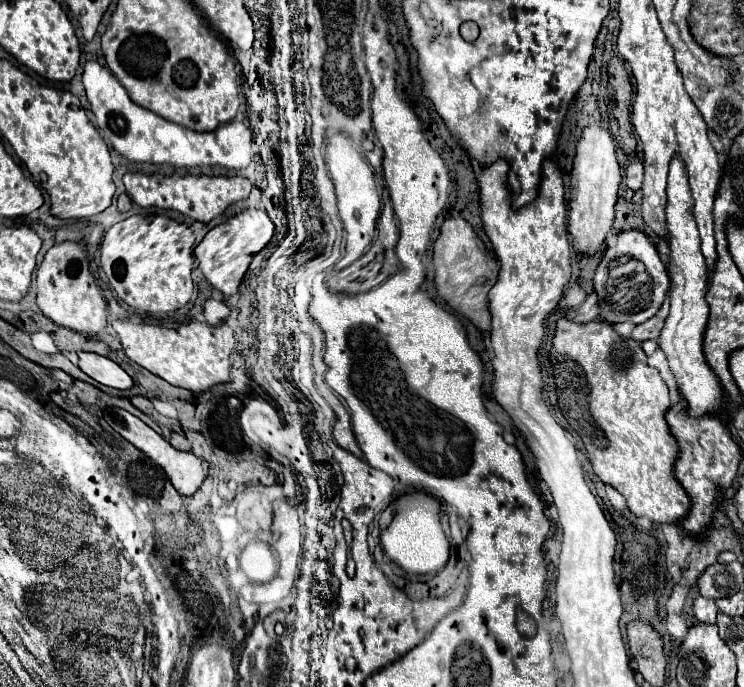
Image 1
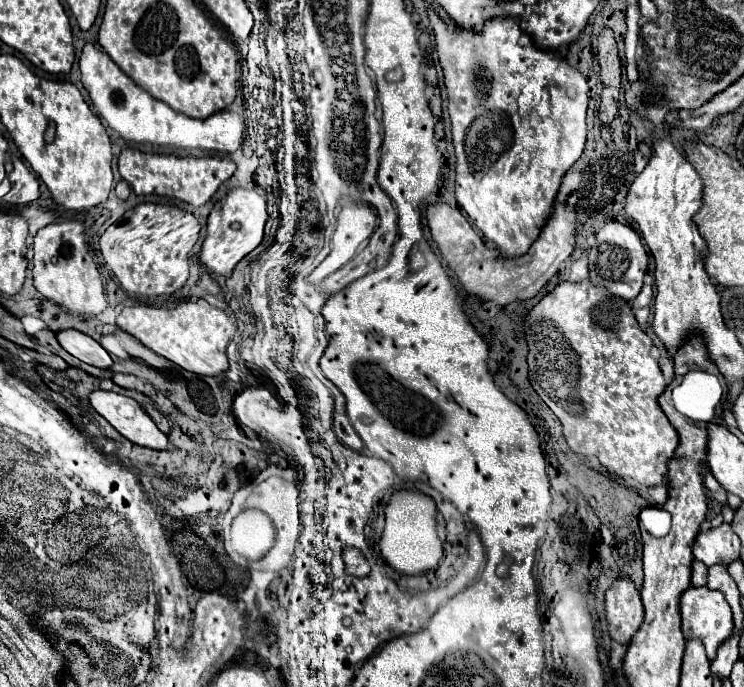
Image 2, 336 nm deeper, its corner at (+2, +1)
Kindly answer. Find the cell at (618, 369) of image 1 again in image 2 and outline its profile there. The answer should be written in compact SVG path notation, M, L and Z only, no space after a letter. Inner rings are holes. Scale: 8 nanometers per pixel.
M582 281L582 283L560 283L554 291L550 291L528 315L526 315L526 341L528 341L528 377L530 383L534 387L534 391L540 395L540 399L552 409L552 413L560 419L562 427L564 427L564 437L568 447L578 453L578 455L586 455L586 457L598 457L598 461L608 469L608 473L620 477L620 479L632 479L644 487L658 487L664 481L666 475L666 465L672 459L674 449L678 447L678 435L674 431L674 427L670 425L670 421L664 417L664 413L658 407L658 397L662 395L662 391L666 389L666 381L664 375L658 367L658 361L650 355L652 349L652 341L650 337L638 327L630 305L620 299L620 297L612 297L606 293L606 289L592 285L590 281Z

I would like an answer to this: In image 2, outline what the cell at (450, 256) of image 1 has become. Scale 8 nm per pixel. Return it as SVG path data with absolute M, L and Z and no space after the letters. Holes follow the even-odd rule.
M566 201L556 203L552 215L548 217L548 223L544 225L540 237L530 247L530 251L522 255L520 259L500 261L498 259L500 253L484 245L484 241L474 231L474 227L468 223L468 219L460 213L460 209L454 209L446 203L434 203L426 211L426 219L428 219L432 239L436 241L448 267L454 269L454 273L458 275L462 289L468 295L476 295L482 301L494 301L498 305L508 305L514 299L536 297L540 289L548 283L548 279L556 275L560 267L566 263L566 259L572 255L576 247L576 231L580 229L576 207L568 205Z

